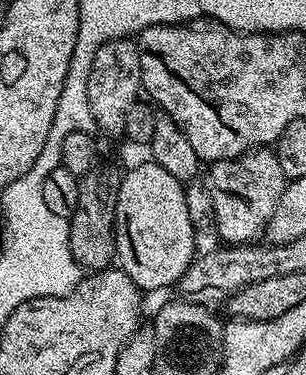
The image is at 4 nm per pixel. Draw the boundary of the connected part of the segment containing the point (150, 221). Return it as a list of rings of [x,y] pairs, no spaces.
[[[153,160],[125,170],[116,203],[114,252],[117,264],[143,291],[177,286],[195,259],[186,185]]]

